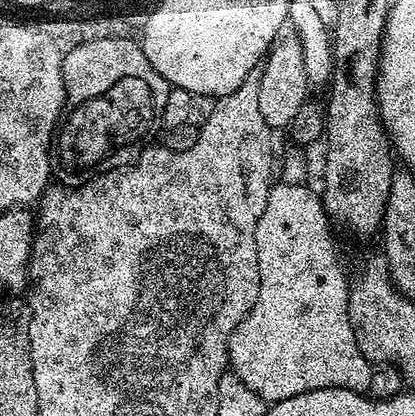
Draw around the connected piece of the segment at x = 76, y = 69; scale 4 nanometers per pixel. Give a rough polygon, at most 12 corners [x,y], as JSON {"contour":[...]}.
{"contour":[[135,38],[98,39],[63,52],[69,104],[136,75],[167,99],[170,84]]}

